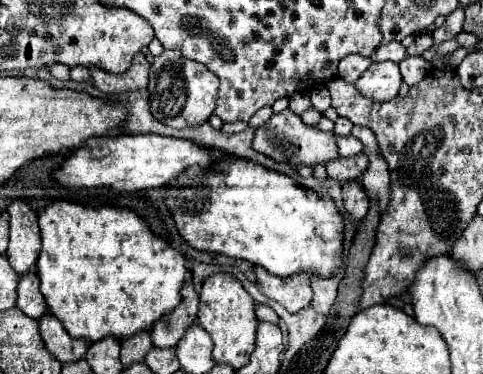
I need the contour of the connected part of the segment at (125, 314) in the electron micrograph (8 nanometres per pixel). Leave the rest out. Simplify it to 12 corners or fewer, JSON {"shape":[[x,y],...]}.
{"shape":[[130,208],[38,216],[48,310],[128,338],[180,304],[186,258]]}

